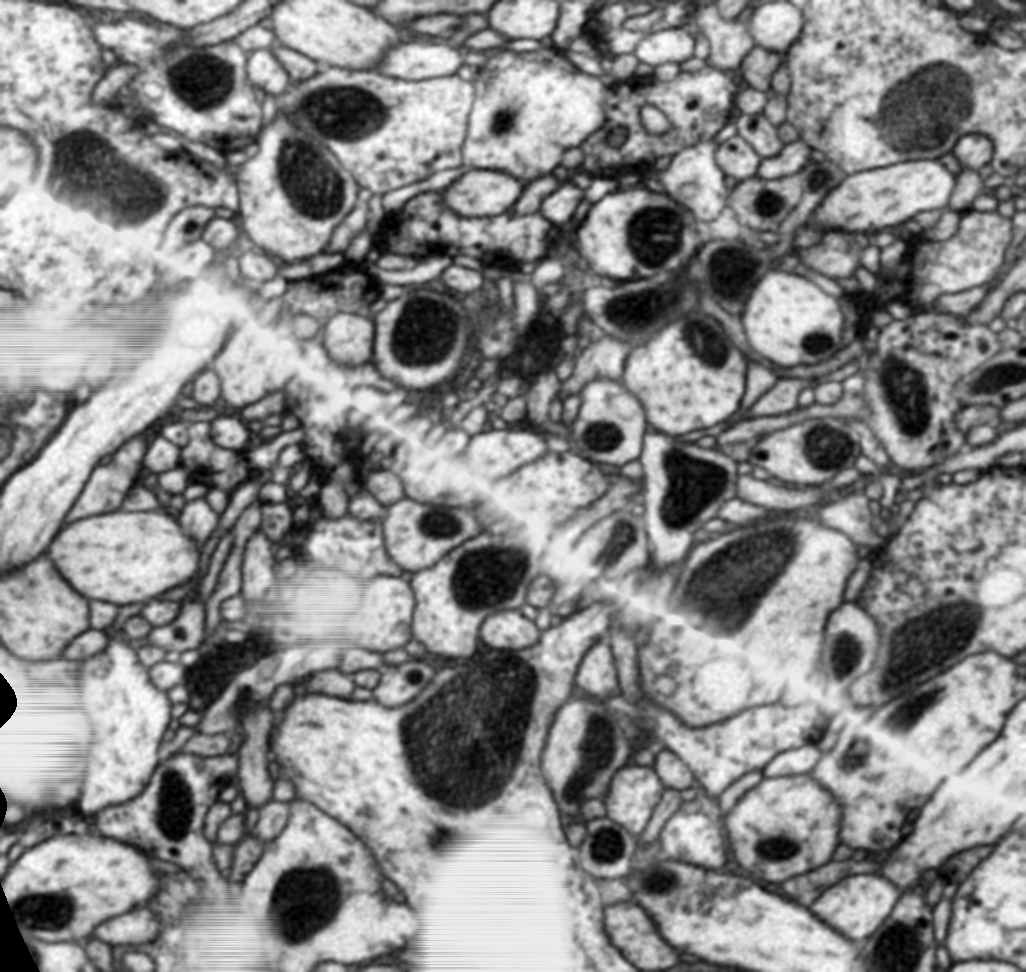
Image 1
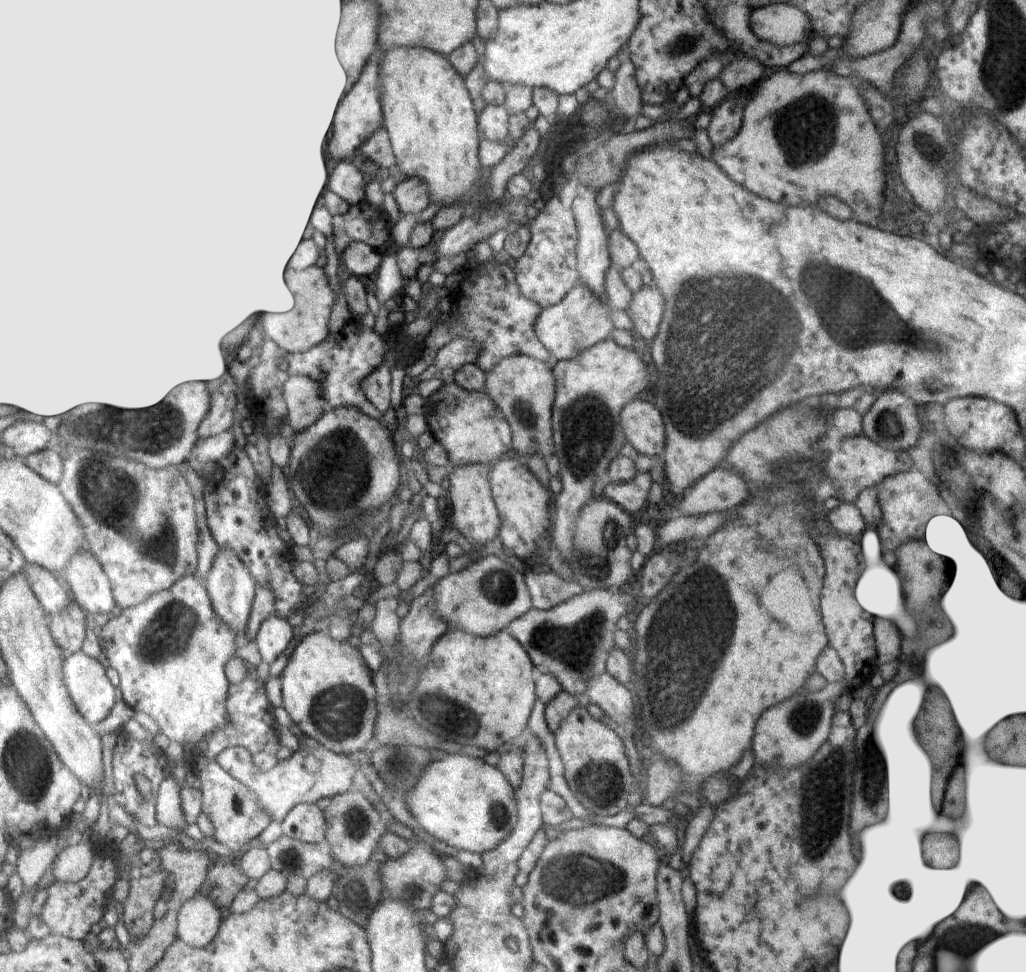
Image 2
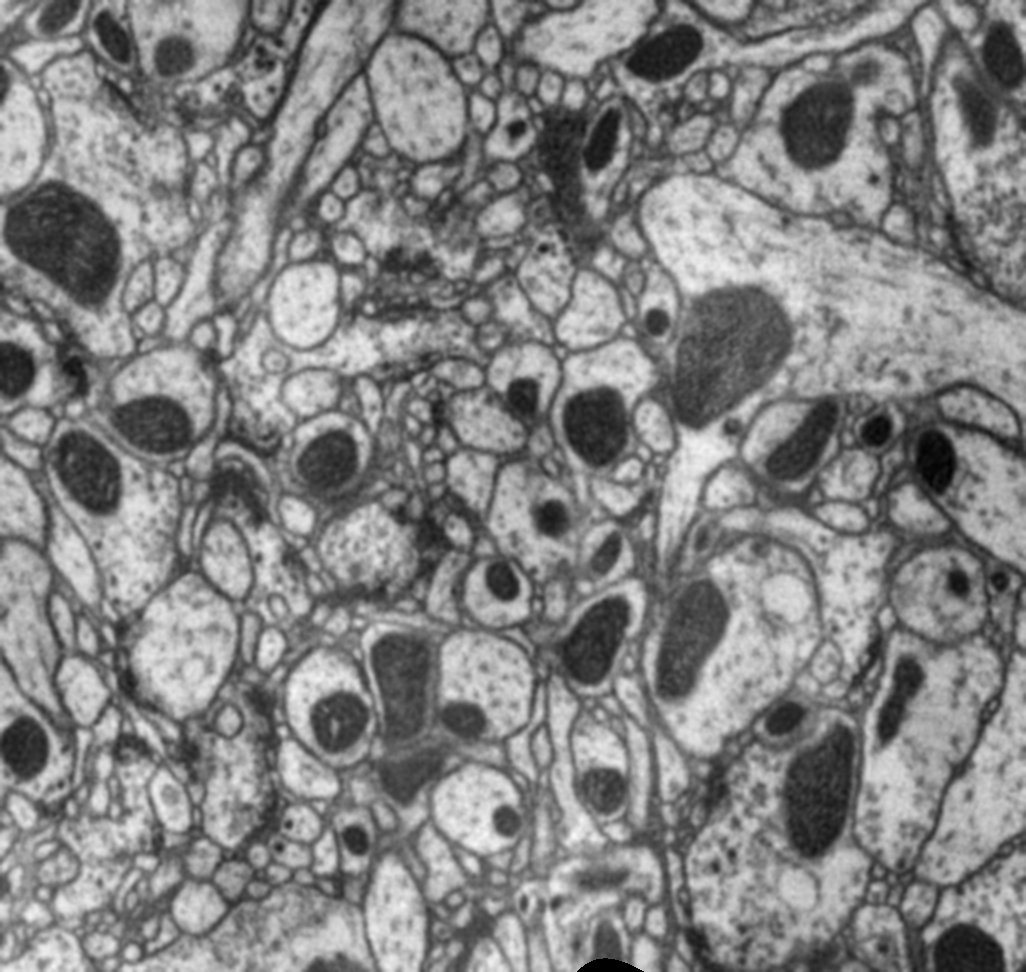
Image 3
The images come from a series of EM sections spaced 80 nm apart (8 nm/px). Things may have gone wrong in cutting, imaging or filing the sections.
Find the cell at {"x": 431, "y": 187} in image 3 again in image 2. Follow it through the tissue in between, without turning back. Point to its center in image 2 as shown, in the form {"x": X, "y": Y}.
{"x": 412, "y": 197}

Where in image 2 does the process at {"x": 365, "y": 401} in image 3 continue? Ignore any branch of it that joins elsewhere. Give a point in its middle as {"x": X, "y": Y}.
{"x": 377, "y": 387}

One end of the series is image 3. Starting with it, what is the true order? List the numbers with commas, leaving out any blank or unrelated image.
3, 1, 2

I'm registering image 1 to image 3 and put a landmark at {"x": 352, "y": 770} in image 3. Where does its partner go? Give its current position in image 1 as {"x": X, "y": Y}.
{"x": 709, "y": 226}

